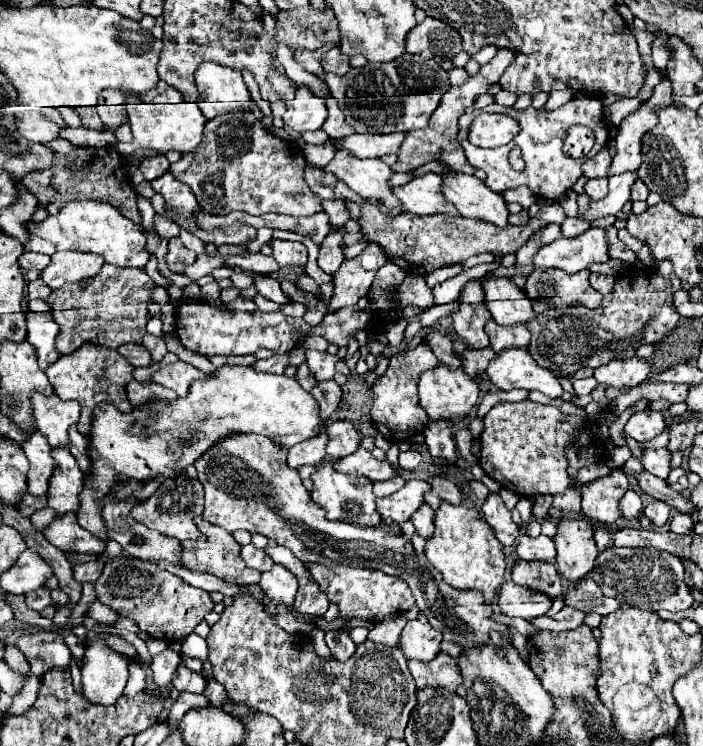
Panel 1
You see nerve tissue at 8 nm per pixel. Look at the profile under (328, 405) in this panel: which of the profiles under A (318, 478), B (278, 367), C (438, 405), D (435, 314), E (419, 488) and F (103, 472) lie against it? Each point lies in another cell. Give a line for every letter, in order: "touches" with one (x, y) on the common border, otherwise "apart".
A: apart
B: apart
C: apart
D: apart
E: apart
F: touches (317, 407)

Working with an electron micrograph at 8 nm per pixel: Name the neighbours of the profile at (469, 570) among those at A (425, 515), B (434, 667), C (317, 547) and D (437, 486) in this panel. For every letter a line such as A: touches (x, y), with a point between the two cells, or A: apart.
A: touches (433, 524)
B: apart
C: touches (455, 587)
D: touches (449, 501)

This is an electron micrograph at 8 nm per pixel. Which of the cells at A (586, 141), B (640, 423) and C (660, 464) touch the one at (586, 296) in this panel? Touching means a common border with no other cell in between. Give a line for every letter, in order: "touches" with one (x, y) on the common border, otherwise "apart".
A: apart
B: apart
C: apart

